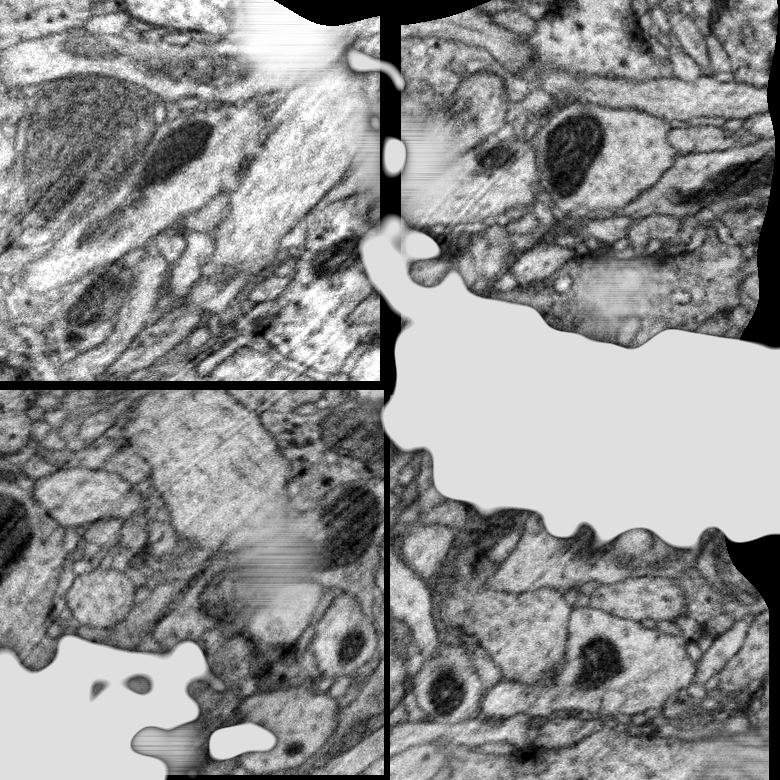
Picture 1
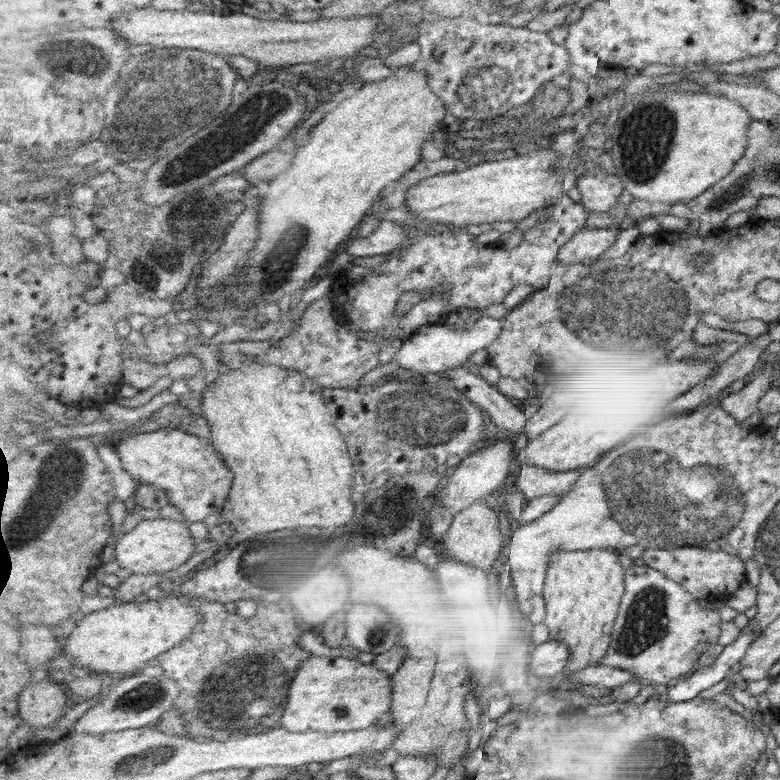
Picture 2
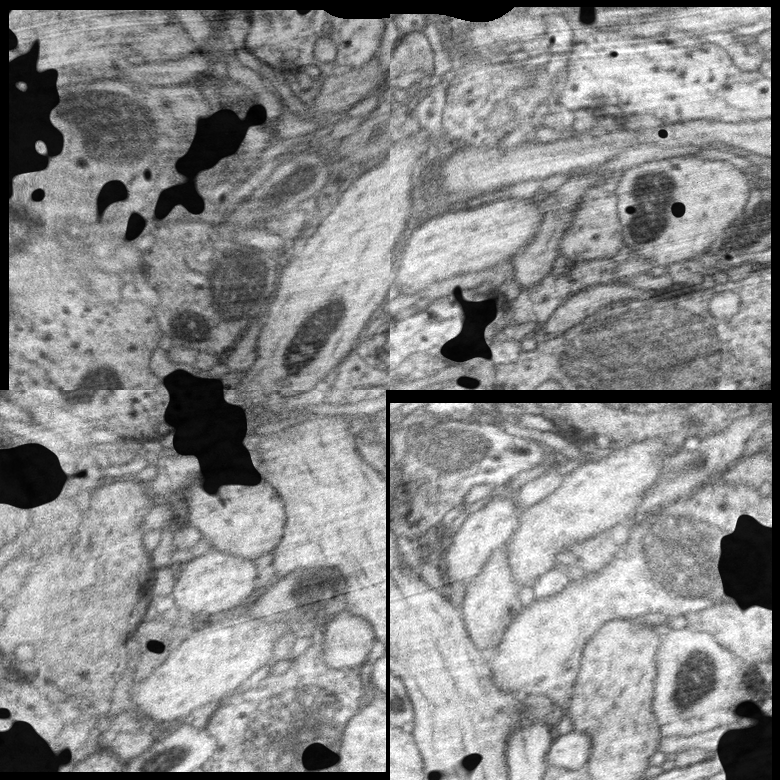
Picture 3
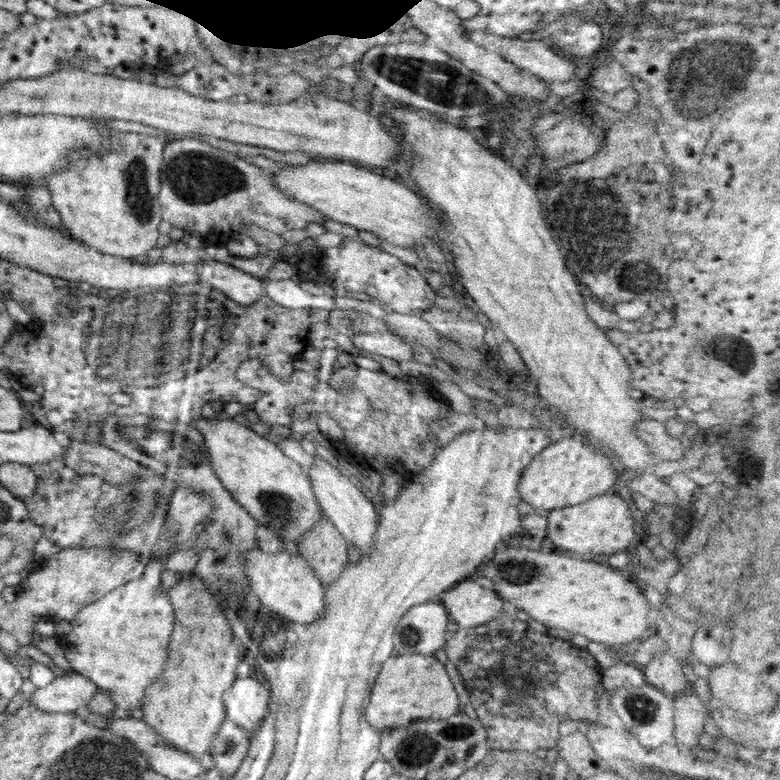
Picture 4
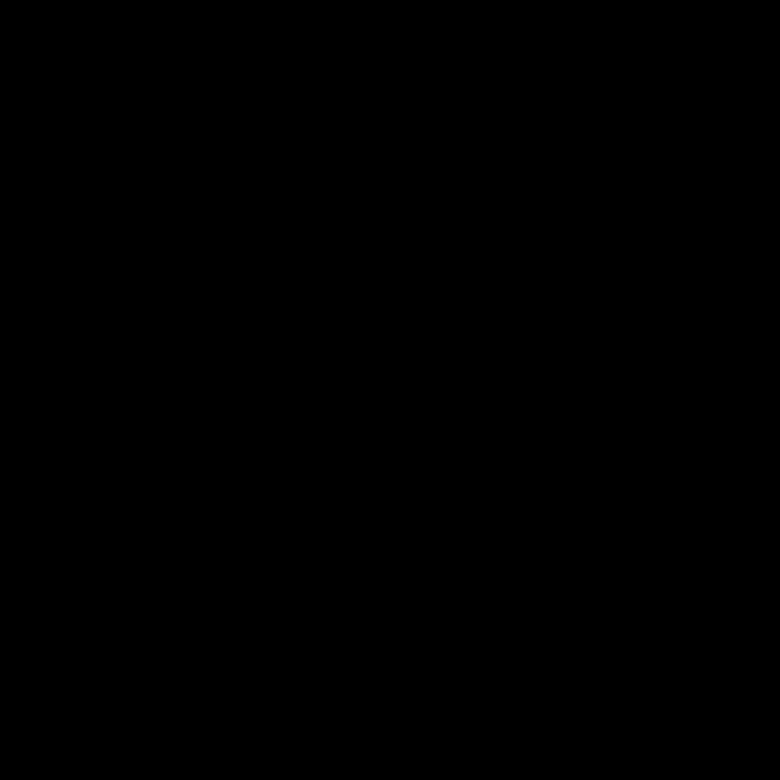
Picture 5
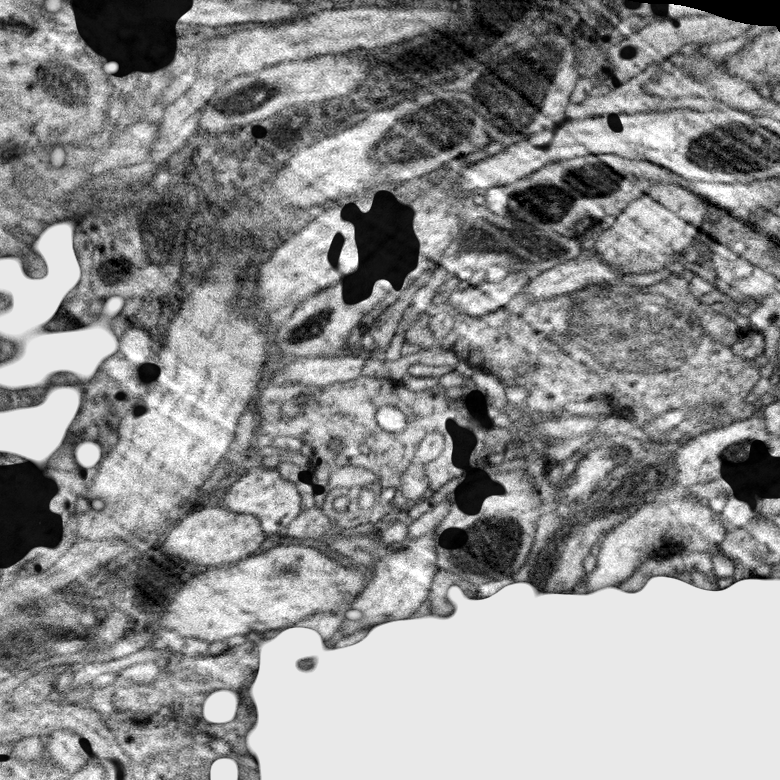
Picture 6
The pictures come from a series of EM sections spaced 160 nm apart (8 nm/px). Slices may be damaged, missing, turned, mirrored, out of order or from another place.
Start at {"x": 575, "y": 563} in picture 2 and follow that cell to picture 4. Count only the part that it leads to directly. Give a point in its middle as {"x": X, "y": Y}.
{"x": 182, "y": 706}

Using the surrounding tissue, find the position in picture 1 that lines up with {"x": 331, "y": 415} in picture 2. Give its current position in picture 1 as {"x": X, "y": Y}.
{"x": 281, "y": 436}

